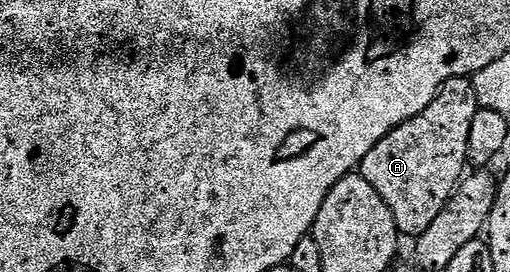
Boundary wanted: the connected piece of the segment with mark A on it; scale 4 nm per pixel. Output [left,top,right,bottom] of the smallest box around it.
[358,77,478,239]

